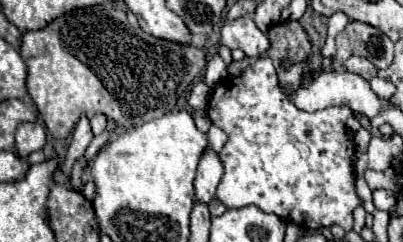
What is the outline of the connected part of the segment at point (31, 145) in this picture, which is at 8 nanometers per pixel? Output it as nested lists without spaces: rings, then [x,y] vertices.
[[[24,123],[16,131],[16,149],[20,155],[30,155],[42,149],[46,143],[46,133],[40,123]]]

